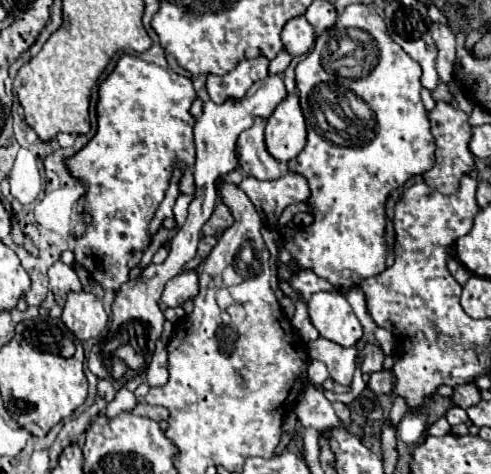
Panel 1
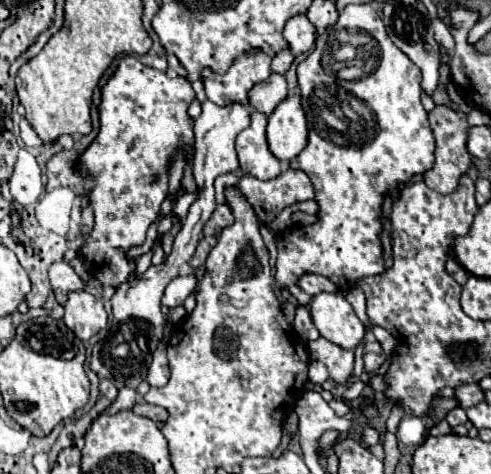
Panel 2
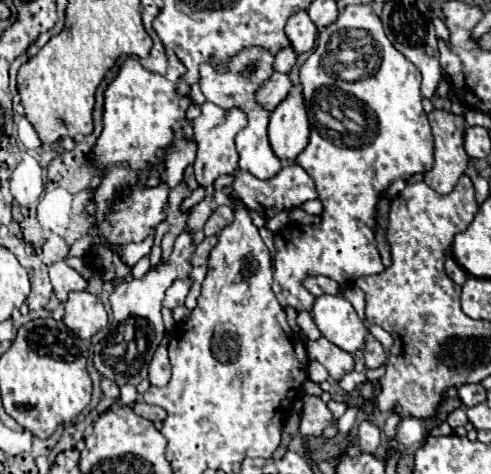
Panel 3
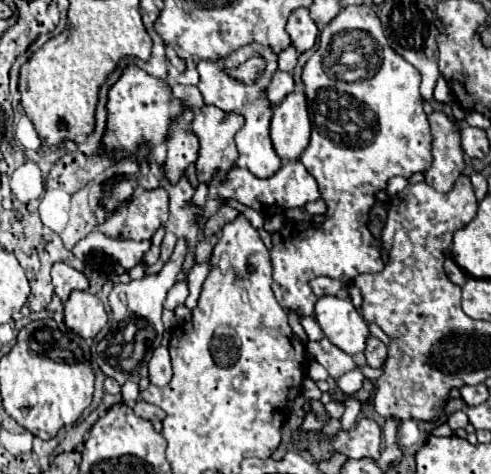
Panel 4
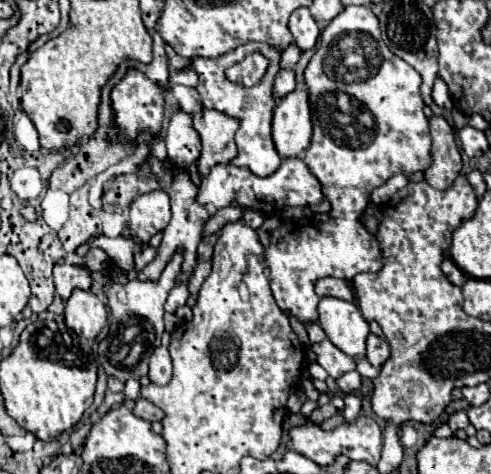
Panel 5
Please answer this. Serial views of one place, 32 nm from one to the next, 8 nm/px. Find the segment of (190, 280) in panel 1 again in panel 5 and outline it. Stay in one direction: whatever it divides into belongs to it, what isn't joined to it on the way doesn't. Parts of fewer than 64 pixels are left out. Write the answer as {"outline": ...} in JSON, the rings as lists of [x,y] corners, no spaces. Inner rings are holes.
{"outline":[[[176,284],[176,286],[172,288],[166,304],[164,304],[164,310],[166,310],[166,312],[176,312],[176,308],[180,308],[180,306],[186,304],[188,296],[190,296],[188,288],[186,288],[184,284]]]}

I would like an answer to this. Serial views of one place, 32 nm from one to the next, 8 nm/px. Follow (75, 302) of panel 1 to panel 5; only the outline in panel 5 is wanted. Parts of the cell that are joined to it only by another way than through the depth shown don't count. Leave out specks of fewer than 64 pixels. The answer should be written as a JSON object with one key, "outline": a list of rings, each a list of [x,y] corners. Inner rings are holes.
{"outline":[[[74,290],[64,308],[66,326],[84,338],[96,338],[100,330],[106,326],[108,314],[104,304],[92,294],[84,290]]]}

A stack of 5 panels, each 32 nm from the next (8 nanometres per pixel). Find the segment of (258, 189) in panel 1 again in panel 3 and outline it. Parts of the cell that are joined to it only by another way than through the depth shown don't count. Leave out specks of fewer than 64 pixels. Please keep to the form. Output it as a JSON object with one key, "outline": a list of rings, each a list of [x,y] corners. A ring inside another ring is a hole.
{"outline":[[[290,162],[288,166],[284,166],[274,178],[270,180],[260,180],[256,176],[252,176],[248,170],[236,170],[234,174],[234,182],[230,186],[224,186],[224,194],[240,200],[244,206],[248,206],[250,210],[256,210],[260,216],[264,216],[266,212],[282,212],[282,210],[290,210],[296,206],[302,206],[308,200],[316,200],[318,192],[316,192],[316,184],[310,178],[310,174],[296,162]]]}

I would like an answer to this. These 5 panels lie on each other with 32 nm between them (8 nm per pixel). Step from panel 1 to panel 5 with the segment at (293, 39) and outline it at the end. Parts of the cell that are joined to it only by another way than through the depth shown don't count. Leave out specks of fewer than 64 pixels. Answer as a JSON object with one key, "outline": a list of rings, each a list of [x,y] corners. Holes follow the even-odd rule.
{"outline":[[[296,8],[296,12],[292,12],[290,16],[290,32],[294,36],[294,42],[298,44],[298,48],[310,50],[314,48],[318,36],[320,36],[320,28],[316,26],[316,20],[312,18],[308,8]]]}

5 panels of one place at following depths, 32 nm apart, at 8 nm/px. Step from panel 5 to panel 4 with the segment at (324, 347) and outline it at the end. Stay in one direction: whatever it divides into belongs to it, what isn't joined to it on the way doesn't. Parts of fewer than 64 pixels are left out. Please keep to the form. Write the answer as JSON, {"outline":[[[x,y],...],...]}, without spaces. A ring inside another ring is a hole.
{"outline":[[[322,338],[320,342],[308,342],[308,352],[314,356],[316,362],[320,362],[328,370],[328,374],[334,380],[338,380],[342,374],[356,368],[356,362],[352,360],[352,356],[336,348],[328,338]]]}

